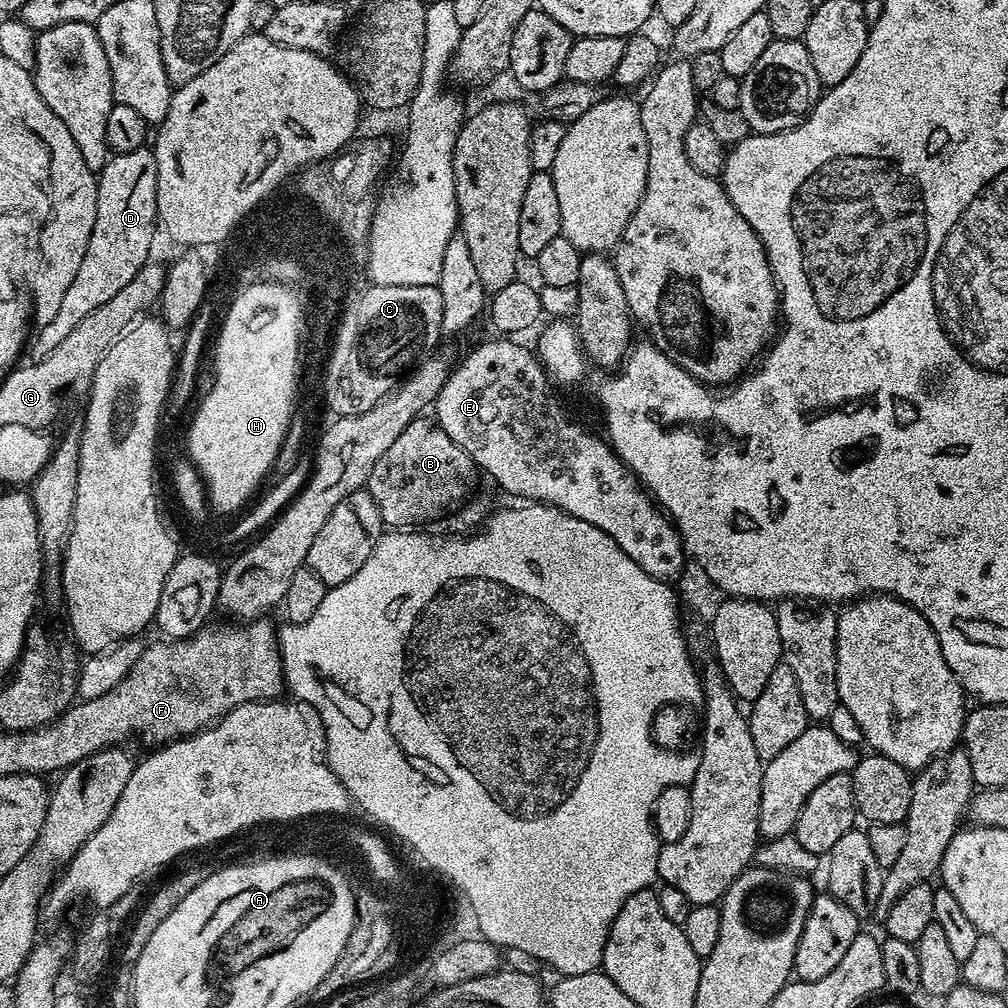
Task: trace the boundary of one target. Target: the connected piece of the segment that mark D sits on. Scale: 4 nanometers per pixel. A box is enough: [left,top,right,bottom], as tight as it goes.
[35,146,158,357]

